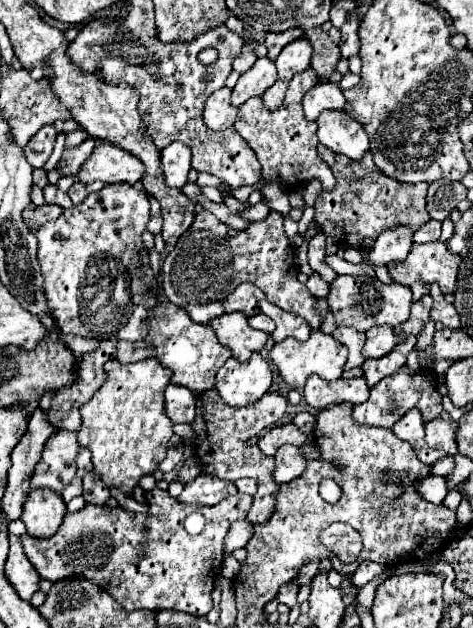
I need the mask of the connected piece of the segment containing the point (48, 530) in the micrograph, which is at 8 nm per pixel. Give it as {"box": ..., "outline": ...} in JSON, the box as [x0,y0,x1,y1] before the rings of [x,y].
{"box":[21,490,67,538],"outline":[[[33,490],[33,494],[27,496],[21,520],[31,536],[51,538],[61,526],[65,512],[67,508],[59,494],[51,490]]]}

